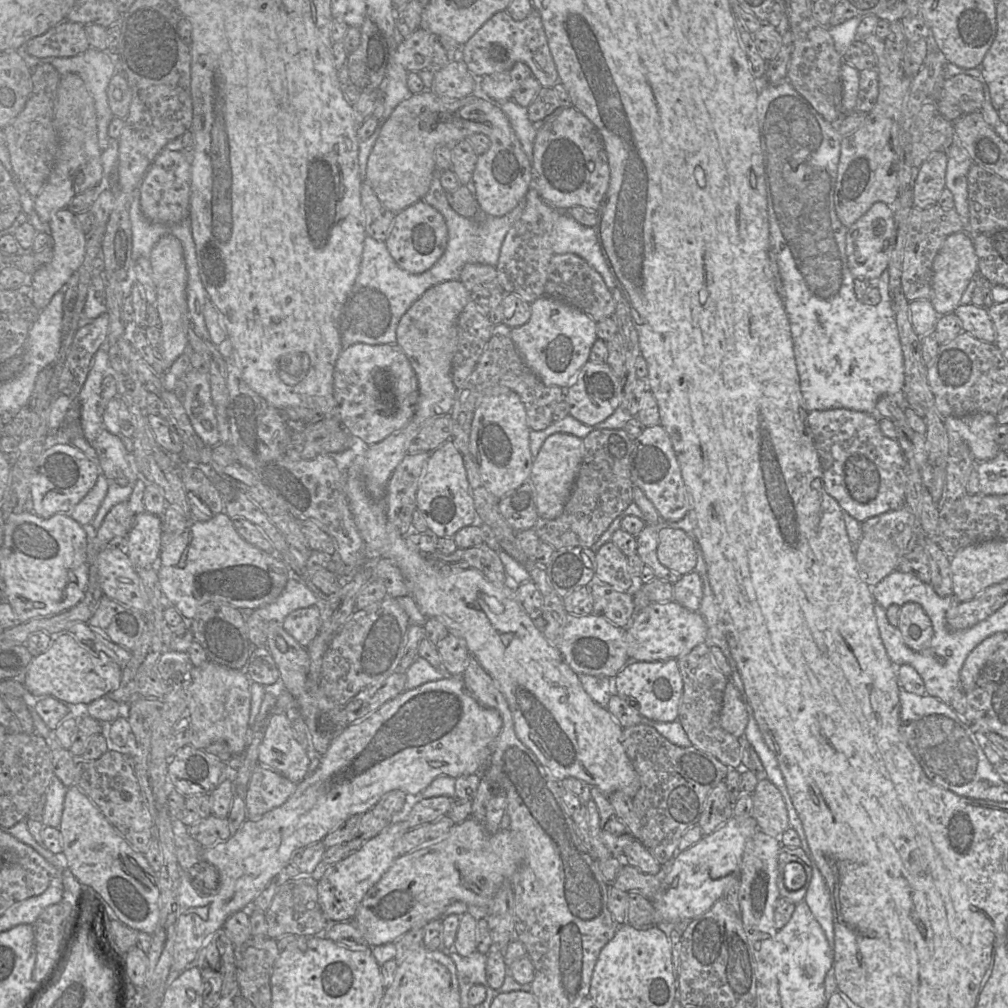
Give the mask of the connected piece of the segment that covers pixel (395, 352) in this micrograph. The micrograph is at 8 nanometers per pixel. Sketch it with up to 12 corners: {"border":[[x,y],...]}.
{"border":[[397,344],[336,361],[332,418],[370,446],[411,420],[417,376]]}

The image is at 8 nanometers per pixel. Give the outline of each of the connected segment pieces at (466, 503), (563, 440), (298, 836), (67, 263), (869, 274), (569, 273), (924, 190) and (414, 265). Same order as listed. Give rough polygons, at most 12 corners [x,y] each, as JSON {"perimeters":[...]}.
{"perimeters":[[[430,453],[416,506],[438,538],[480,525],[462,454]],[[583,440],[544,441],[530,480],[539,517],[562,514],[577,478]],[[463,675],[405,690],[281,806],[182,871],[166,987],[297,850],[393,790],[481,773],[502,726]],[[73,212],[48,224],[52,260],[28,279],[43,310],[82,265],[87,234]],[[874,203],[846,234],[854,278],[888,269],[894,208]],[[573,253],[554,254],[545,294],[588,314],[613,317],[602,276]],[[933,152],[916,170],[913,205],[935,204],[948,157]],[[419,201],[395,215],[385,245],[421,274],[442,256],[443,216]]]}

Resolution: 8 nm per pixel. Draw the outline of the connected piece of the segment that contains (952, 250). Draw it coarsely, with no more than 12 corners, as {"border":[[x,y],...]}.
{"border":[[965,231],[949,235],[933,263],[930,301],[954,313],[976,273]]}

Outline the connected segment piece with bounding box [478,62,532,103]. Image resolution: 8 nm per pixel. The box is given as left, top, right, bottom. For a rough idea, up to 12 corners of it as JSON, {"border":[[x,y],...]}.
{"border":[[517,62],[507,72],[479,78],[478,91],[489,100],[510,100],[532,72]]}

